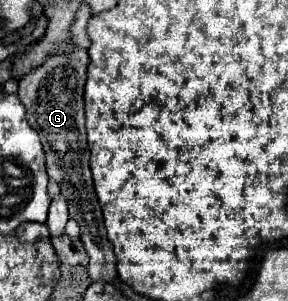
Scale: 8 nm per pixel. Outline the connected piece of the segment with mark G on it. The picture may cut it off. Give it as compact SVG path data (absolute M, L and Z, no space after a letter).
M74 48L70 56L54 54L40 68L34 68L30 74L18 82L18 98L26 106L26 118L32 128L38 132L44 152L46 152L46 170L48 176L60 184L62 194L68 198L70 216L80 226L80 238L90 256L88 272L92 282L116 284L116 258L110 240L106 238L106 226L102 220L102 210L94 192L92 172L90 172L90 150L86 144L86 126L84 126L84 84L88 68L88 52L84 48Z

